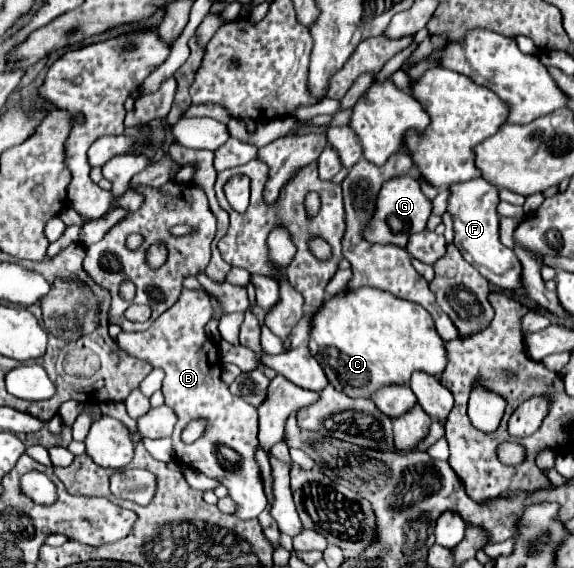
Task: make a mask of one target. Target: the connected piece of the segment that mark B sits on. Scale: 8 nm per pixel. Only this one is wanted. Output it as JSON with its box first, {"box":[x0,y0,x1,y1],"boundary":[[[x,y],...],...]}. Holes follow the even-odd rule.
{"box":[116,290,266,520],"boundary":[[[184,290],[178,302],[168,308],[148,330],[122,332],[116,342],[128,354],[148,360],[154,368],[162,368],[166,372],[162,392],[166,406],[170,406],[178,416],[172,434],[176,460],[226,486],[228,496],[236,504],[234,516],[240,520],[250,520],[256,518],[266,506],[266,496],[258,478],[258,466],[254,466],[254,446],[258,446],[258,412],[252,404],[232,396],[220,378],[222,368],[218,348],[216,344],[208,344],[204,334],[204,326],[210,316],[212,306],[208,294],[204,290]],[[194,418],[208,418],[210,428],[194,444],[184,444],[180,434]]]}

